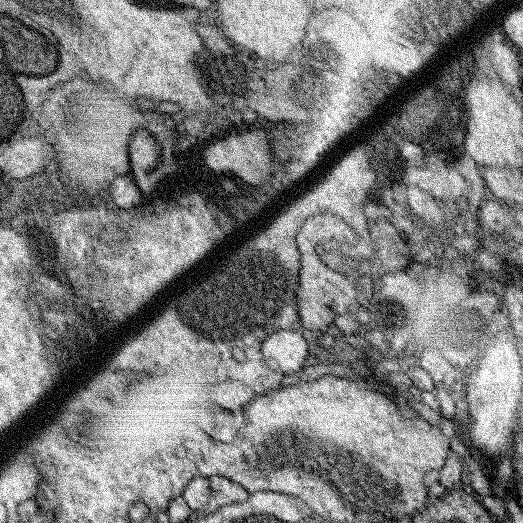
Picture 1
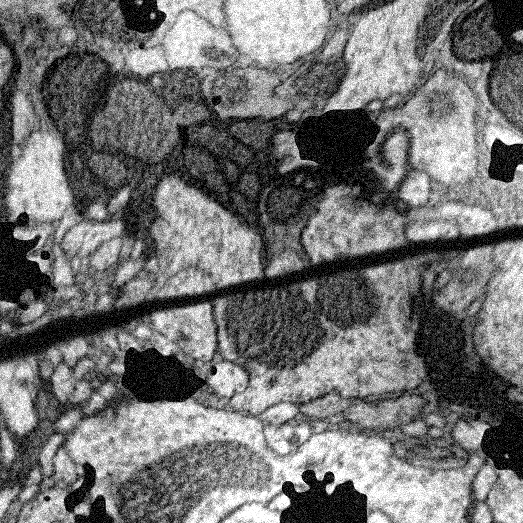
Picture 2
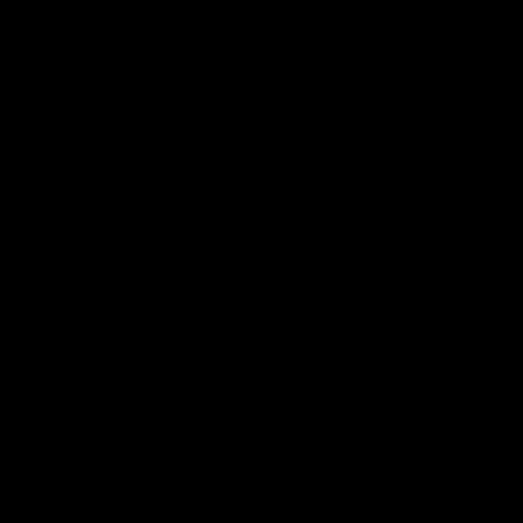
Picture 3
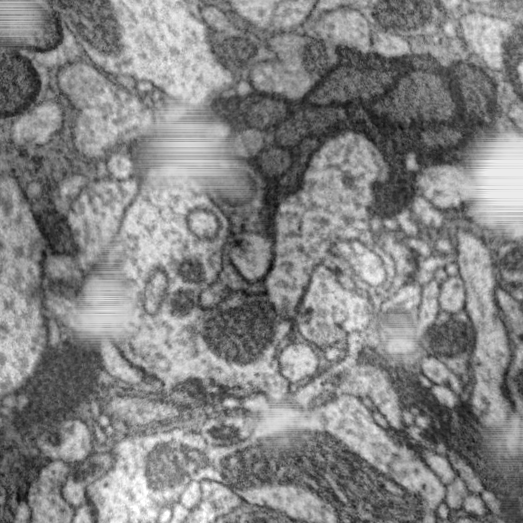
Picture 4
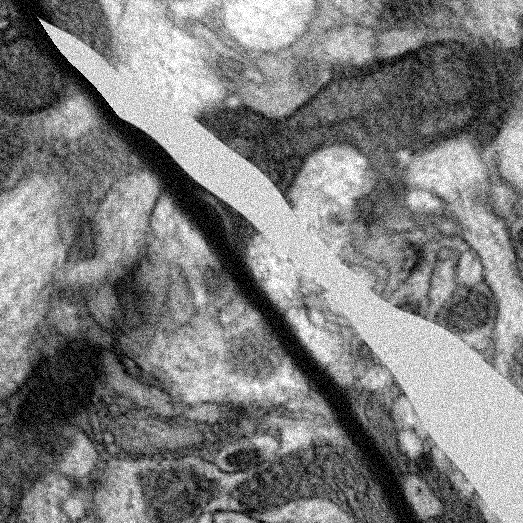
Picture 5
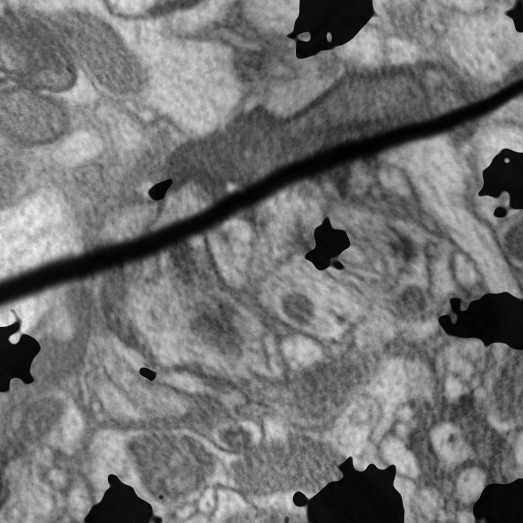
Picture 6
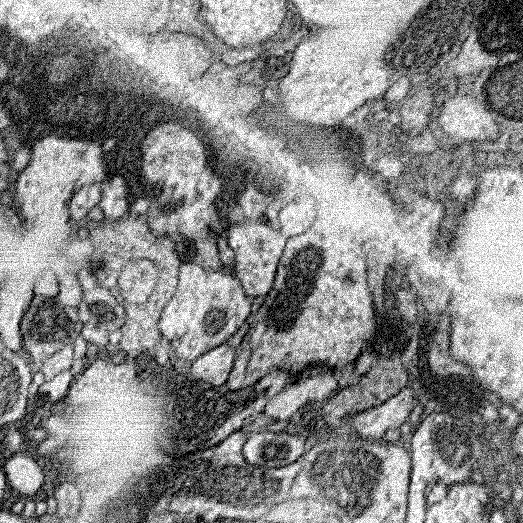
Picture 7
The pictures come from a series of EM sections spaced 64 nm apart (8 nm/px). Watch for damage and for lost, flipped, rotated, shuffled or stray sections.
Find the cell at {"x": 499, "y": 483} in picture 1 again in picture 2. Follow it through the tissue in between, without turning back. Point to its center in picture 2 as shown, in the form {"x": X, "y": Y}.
{"x": 5, "y": 441}

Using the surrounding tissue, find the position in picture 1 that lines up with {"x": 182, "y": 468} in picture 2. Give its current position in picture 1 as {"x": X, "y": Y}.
{"x": 340, "y": 458}

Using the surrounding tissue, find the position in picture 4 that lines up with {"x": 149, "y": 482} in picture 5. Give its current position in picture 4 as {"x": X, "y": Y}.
{"x": 142, "y": 456}

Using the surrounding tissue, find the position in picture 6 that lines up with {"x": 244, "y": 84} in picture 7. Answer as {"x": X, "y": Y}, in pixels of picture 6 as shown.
{"x": 291, "y": 80}

